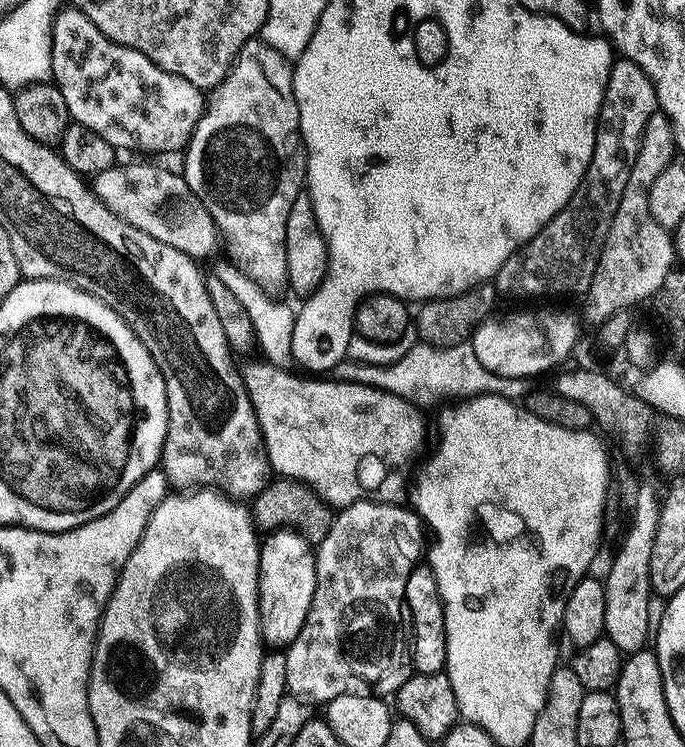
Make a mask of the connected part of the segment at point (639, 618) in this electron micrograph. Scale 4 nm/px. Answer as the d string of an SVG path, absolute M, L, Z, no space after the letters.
M661 501L644 505L635 511L632 517L632 529L614 552L614 559L607 576L604 577L604 594L606 598L606 622L604 636L618 646L622 654L639 652L649 643L649 603L653 596L652 580L648 577L650 550L653 549L654 534L658 528Z

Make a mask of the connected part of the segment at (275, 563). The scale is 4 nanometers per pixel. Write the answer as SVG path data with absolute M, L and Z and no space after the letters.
M287 530L265 535L260 545L258 610L260 638L269 649L287 649L294 638L298 638L298 630L302 630L315 592L316 558L309 541L299 532Z

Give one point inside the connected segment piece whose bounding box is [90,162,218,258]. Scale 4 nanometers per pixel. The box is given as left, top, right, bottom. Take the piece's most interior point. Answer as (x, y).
(157, 202)

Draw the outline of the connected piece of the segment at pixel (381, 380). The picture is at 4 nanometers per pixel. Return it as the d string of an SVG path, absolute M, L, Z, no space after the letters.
M416 342L400 360L388 365L370 365L367 361L342 358L331 369L331 377L340 383L369 385L394 393L409 400L417 407L426 406L440 400L461 400L474 396L495 395L511 400L521 399L530 388L525 377L508 378L486 370L474 352L472 344L460 343L458 346L433 348L429 344Z

